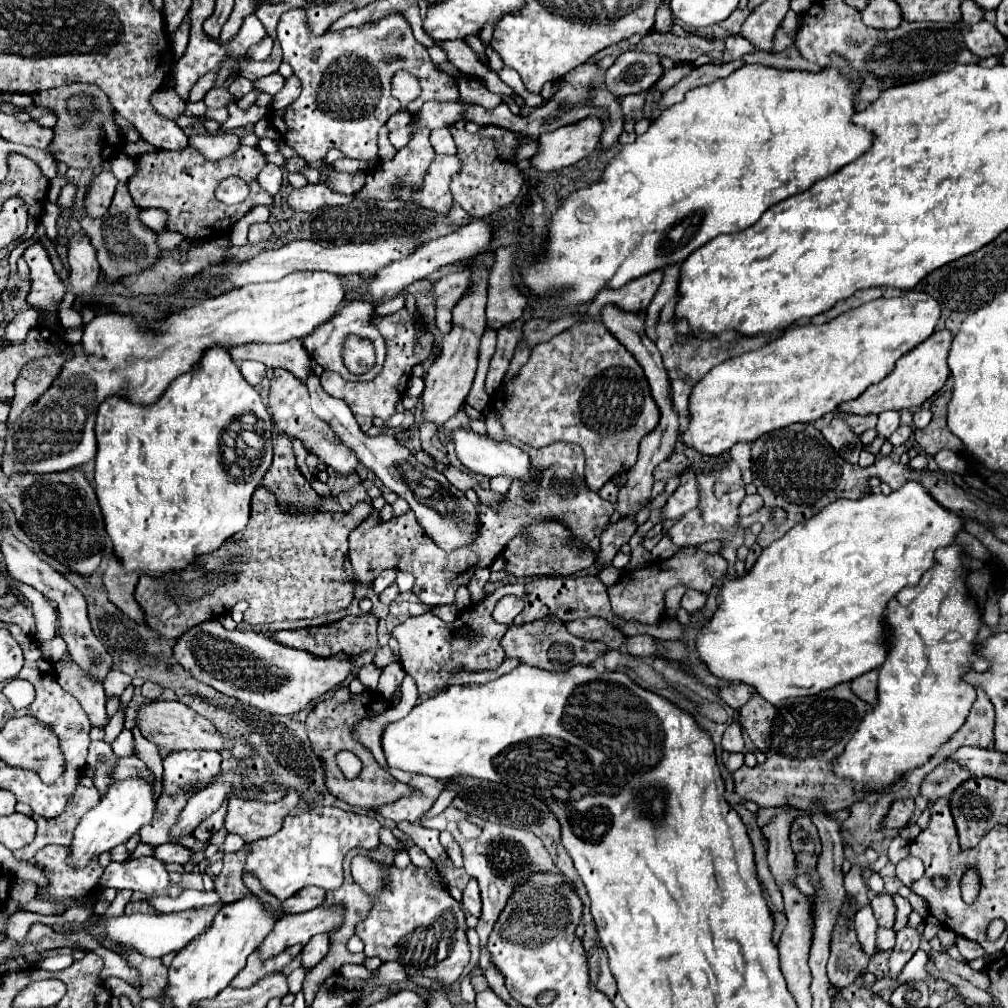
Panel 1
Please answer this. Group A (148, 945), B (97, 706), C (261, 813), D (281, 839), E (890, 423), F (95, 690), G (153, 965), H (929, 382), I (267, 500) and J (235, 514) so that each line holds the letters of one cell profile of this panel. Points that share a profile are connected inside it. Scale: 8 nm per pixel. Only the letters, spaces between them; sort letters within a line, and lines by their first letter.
A
B F
C
D
E
G
H
I
J

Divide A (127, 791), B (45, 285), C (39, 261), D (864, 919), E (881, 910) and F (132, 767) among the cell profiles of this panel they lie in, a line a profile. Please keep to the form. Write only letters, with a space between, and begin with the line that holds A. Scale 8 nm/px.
A
B C
D
E
F

